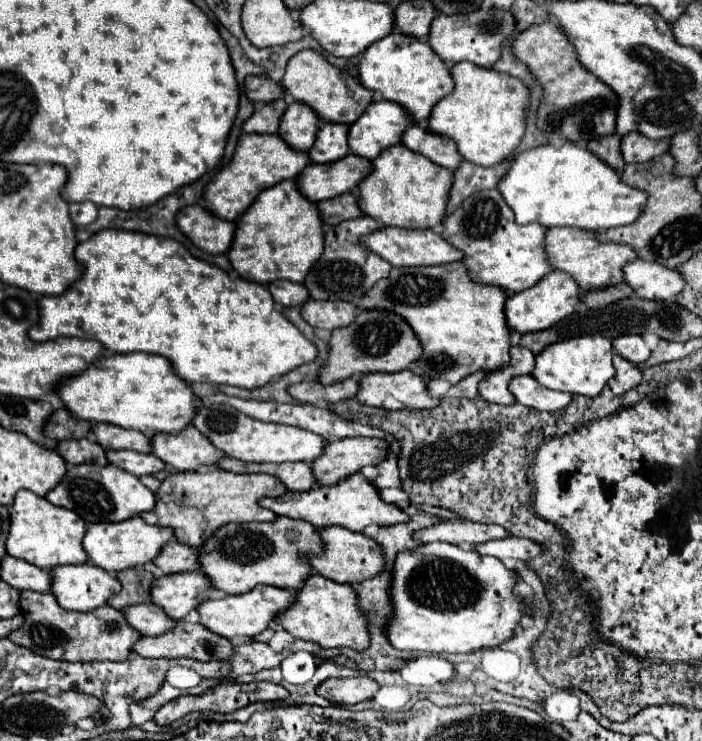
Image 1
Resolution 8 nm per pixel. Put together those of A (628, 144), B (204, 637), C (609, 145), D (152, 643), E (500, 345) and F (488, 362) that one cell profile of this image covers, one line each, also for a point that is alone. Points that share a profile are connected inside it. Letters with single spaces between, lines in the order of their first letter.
A
B D
C
E F

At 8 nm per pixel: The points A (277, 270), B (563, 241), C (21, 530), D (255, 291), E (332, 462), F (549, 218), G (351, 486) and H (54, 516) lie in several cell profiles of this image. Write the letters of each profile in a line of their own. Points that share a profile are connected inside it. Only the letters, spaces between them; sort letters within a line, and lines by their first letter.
A
B
C H
D
E
F
G

